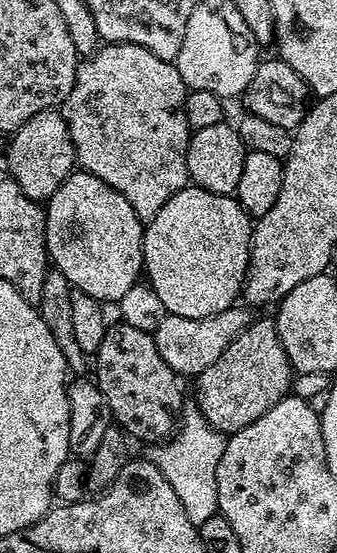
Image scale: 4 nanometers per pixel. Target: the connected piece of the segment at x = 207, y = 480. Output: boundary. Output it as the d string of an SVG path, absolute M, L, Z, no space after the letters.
M187 408L182 411L178 433L154 447L156 468L163 473L165 480L169 480L169 484L173 484L173 492L177 492L181 504L185 504L185 516L189 516L197 527L219 513L217 464L221 464L226 443L227 438L209 425L198 408Z

